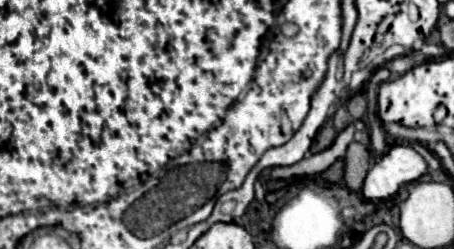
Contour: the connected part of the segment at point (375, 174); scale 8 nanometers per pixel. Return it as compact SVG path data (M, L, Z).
M396 144L372 164L364 180L362 194L368 200L390 198L404 184L420 180L426 172L428 164L416 150L408 144Z

